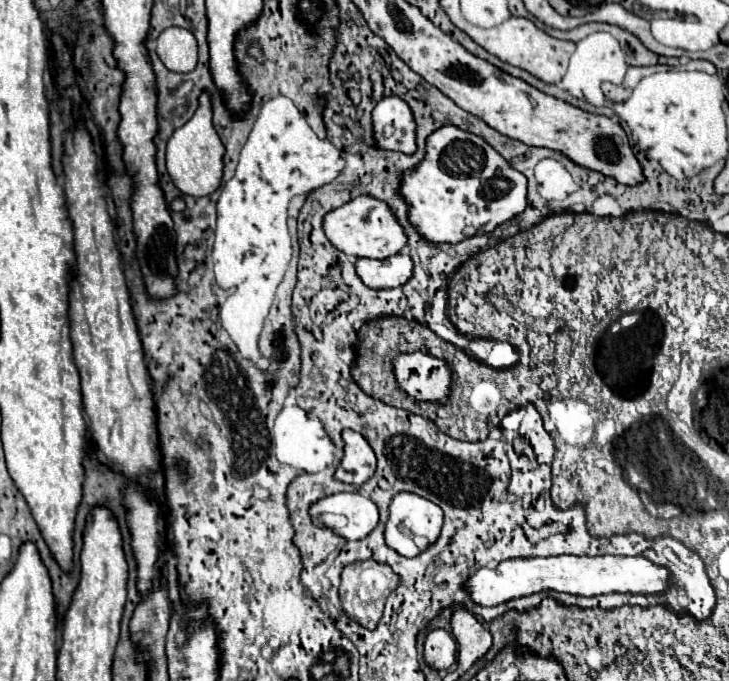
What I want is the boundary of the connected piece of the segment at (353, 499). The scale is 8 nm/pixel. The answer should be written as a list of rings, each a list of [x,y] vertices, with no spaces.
[[[337,492],[331,496],[325,496],[309,506],[311,522],[319,528],[325,528],[321,524],[321,514],[331,514],[343,518],[337,526],[333,526],[333,532],[347,540],[361,540],[365,538],[379,522],[379,512],[373,502],[361,494],[361,492]]]

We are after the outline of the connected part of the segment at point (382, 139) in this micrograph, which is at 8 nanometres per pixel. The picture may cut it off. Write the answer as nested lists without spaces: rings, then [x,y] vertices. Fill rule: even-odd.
[[[385,96],[377,102],[371,114],[373,142],[381,150],[399,150],[405,154],[415,152],[415,122],[413,114],[397,96]]]

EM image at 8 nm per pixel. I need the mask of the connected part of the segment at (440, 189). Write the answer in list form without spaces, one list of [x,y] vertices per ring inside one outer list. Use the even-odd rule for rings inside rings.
[[[445,124],[427,136],[425,158],[415,168],[403,170],[399,194],[409,206],[409,224],[423,240],[433,244],[457,244],[469,236],[469,226],[473,226],[477,234],[487,234],[503,222],[521,214],[527,206],[527,178],[521,172],[513,170],[509,162],[483,138],[453,124]]]

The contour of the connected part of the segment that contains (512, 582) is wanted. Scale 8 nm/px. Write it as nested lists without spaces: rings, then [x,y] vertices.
[[[549,556],[549,558],[511,558],[495,568],[479,568],[465,580],[469,598],[479,606],[499,606],[503,602],[537,594],[543,590],[567,592],[577,596],[599,596],[611,592],[629,594],[663,594],[671,584],[671,572],[657,566],[645,556]]]

